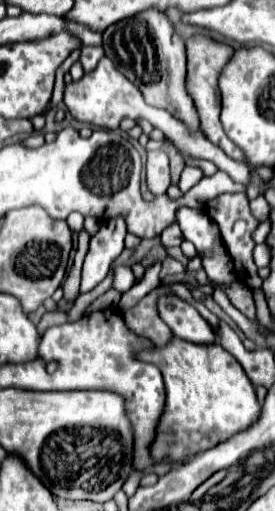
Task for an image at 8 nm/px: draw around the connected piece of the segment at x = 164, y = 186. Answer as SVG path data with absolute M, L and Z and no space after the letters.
M164 150L148 152L146 162L146 178L148 188L152 194L164 194L170 186L170 172L168 172L168 154Z

